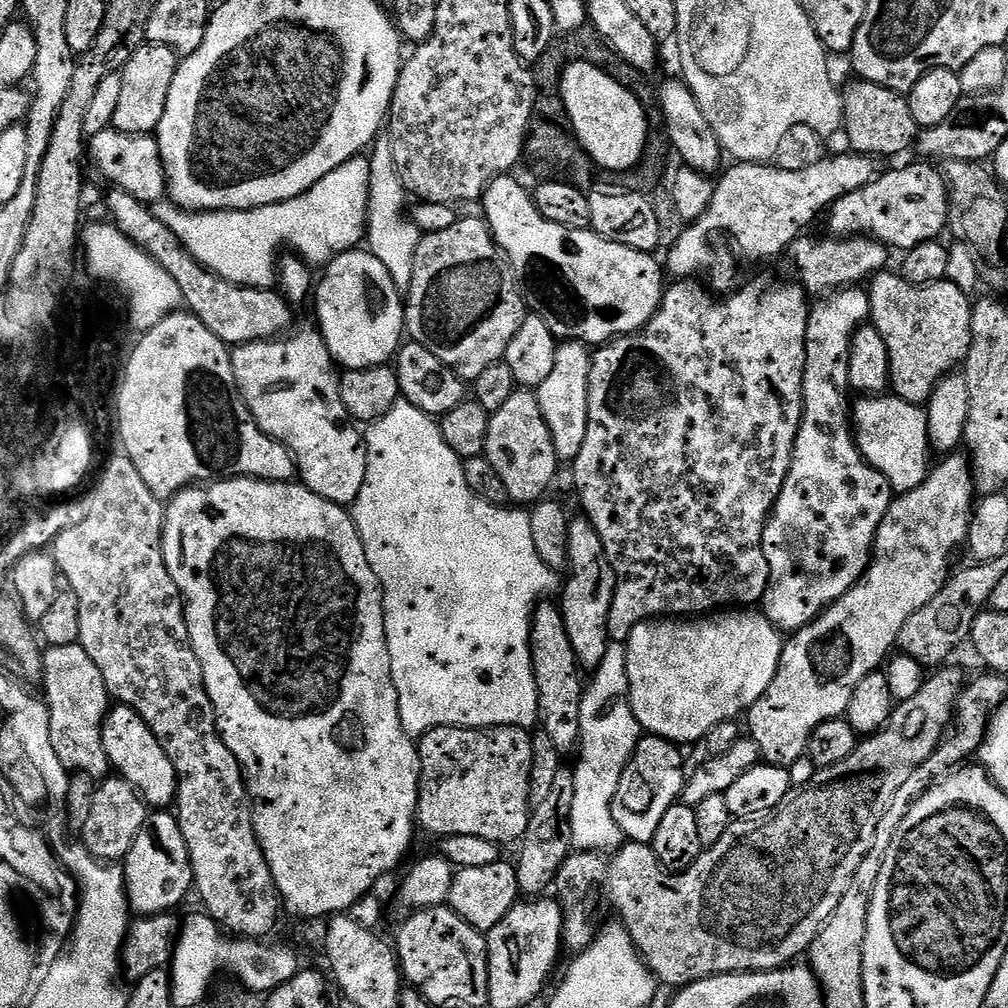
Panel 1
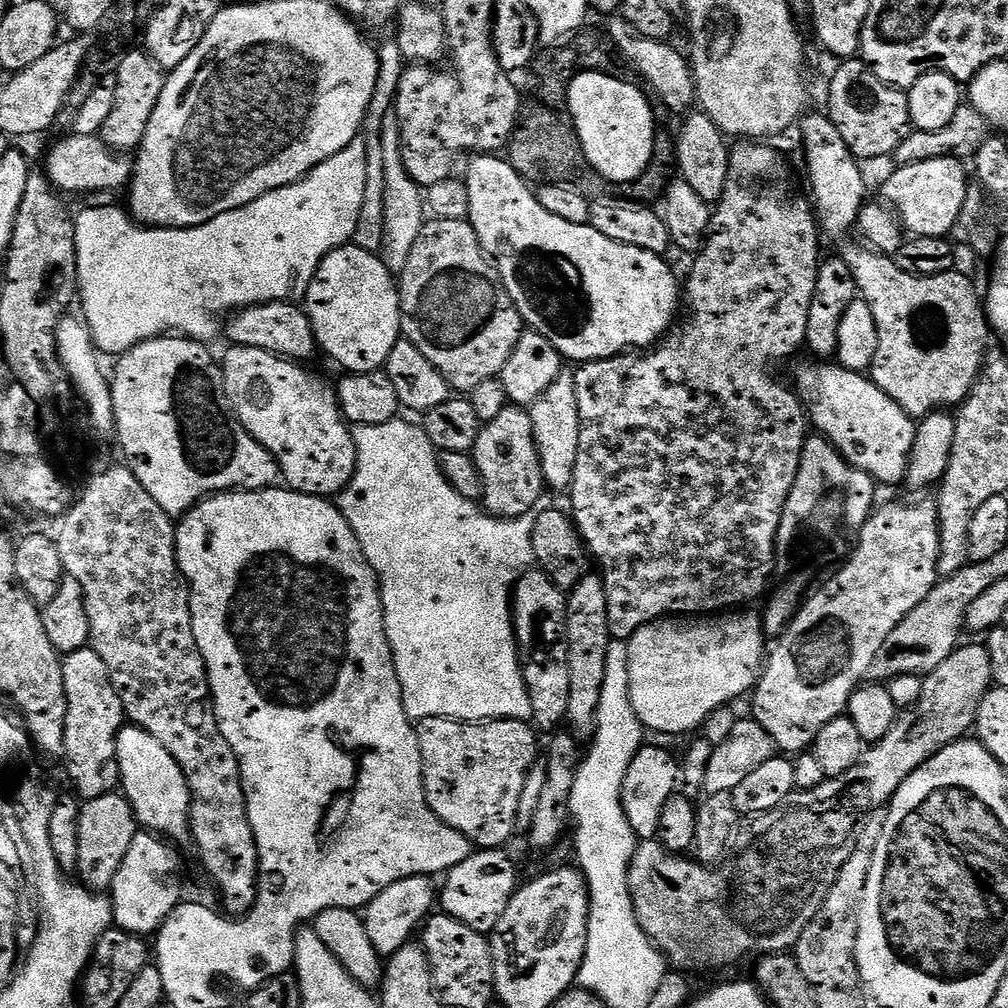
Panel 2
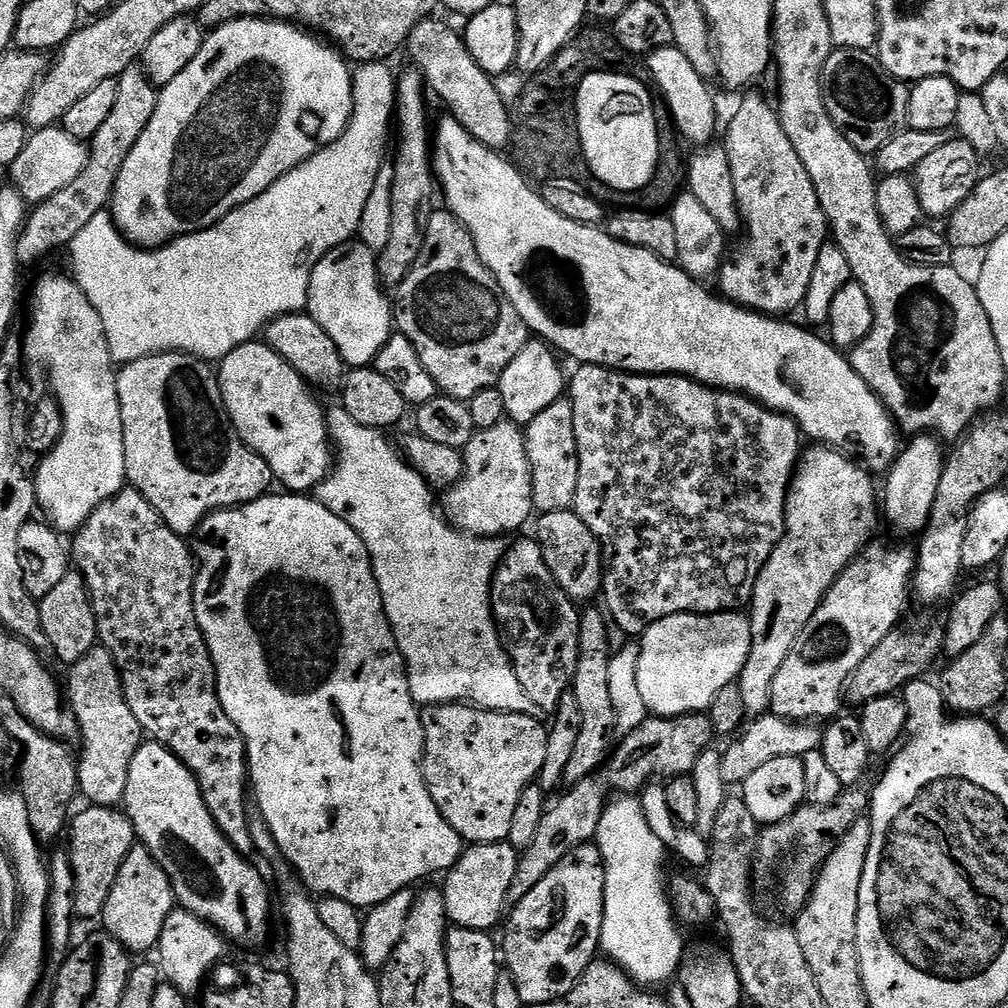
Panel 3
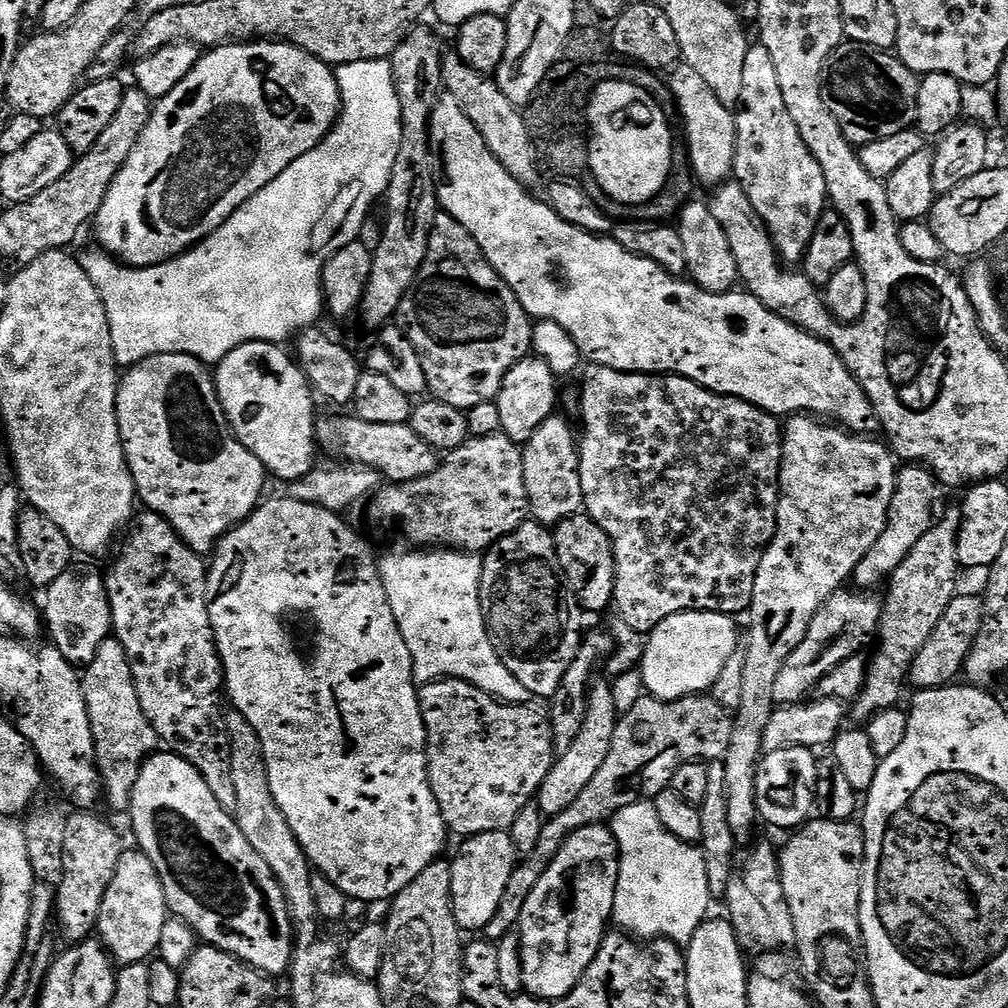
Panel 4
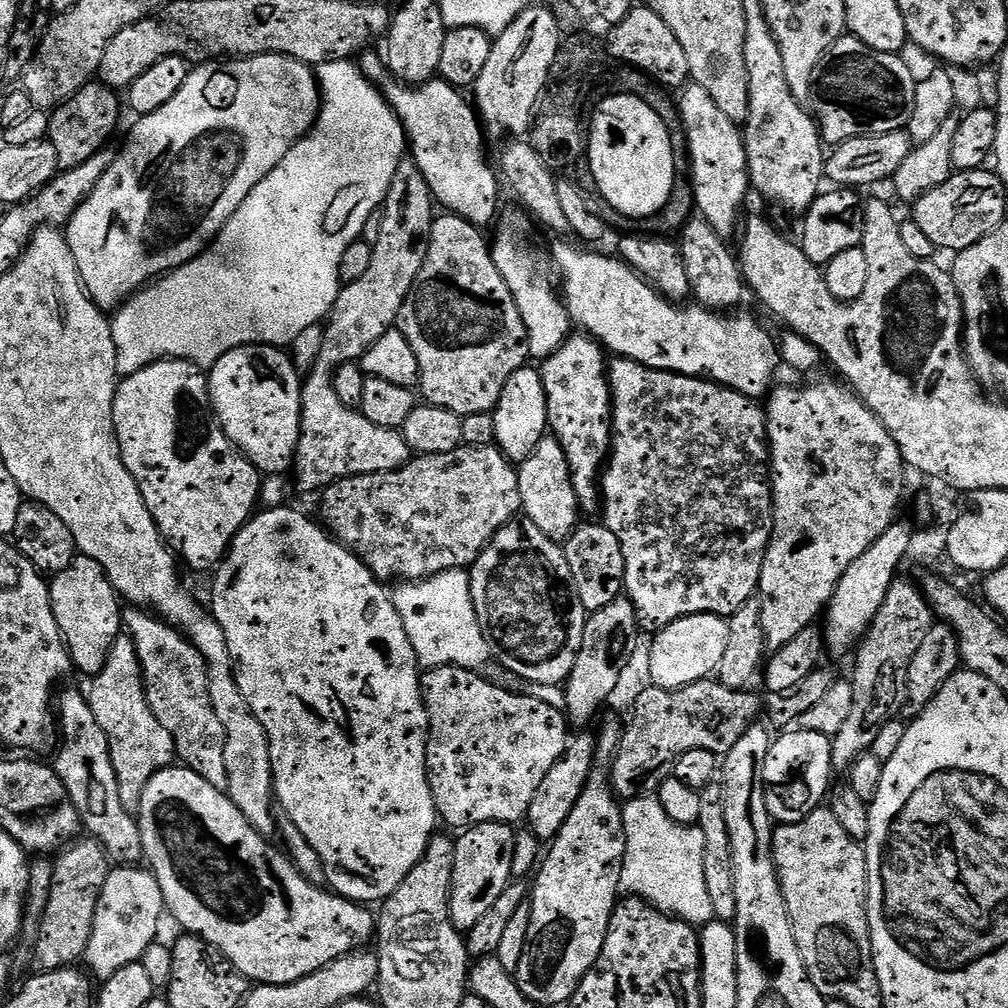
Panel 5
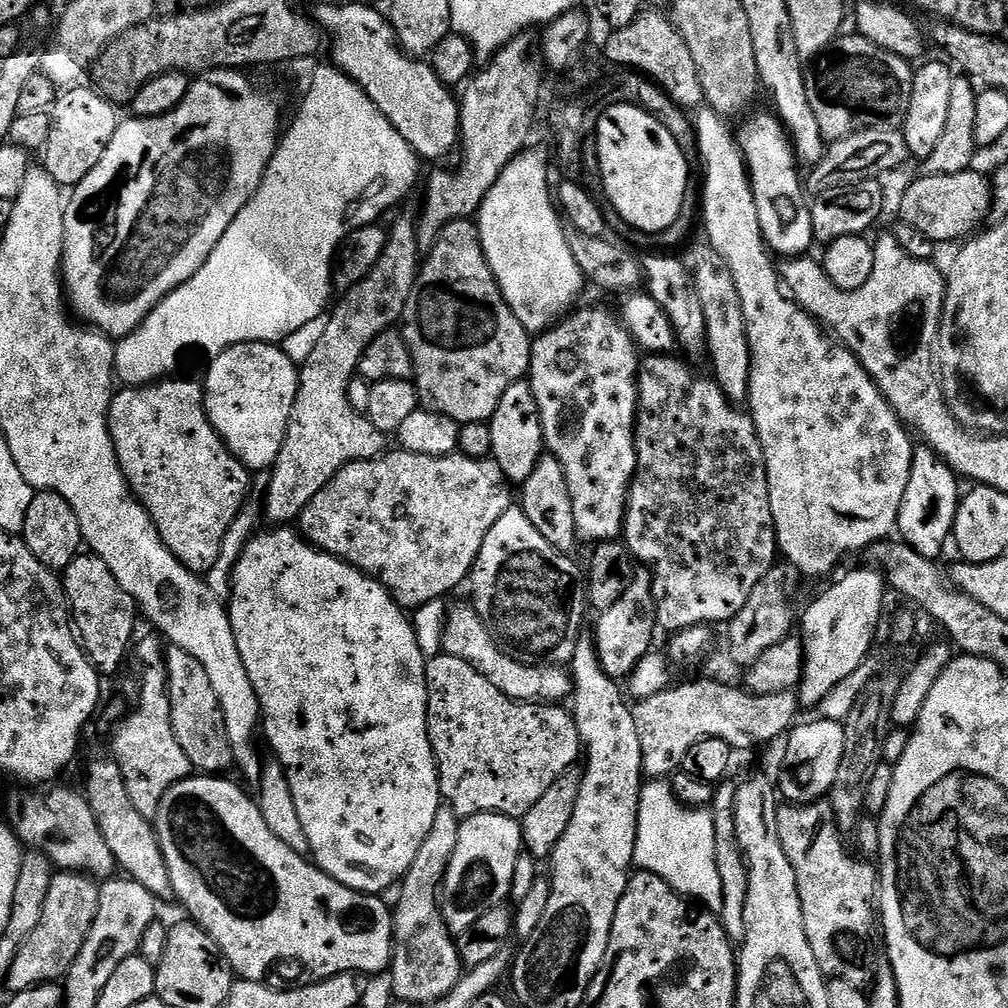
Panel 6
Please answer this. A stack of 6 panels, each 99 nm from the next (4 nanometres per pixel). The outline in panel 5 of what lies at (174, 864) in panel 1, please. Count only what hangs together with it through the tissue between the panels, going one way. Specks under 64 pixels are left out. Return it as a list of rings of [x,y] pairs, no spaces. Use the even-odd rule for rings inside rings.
[[[113,867],[106,878],[106,886],[102,886],[90,942],[84,951],[83,963],[87,971],[97,981],[103,982],[117,970],[122,970],[122,966],[139,964],[148,947],[157,943],[160,919],[165,919],[165,916],[164,895],[147,867]]]

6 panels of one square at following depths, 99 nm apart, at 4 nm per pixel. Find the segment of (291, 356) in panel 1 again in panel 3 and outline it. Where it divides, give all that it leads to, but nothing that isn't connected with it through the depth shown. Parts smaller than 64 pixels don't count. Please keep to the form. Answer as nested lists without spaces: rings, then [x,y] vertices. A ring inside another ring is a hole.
[[[249,342],[238,346],[218,364],[220,389],[228,417],[240,435],[240,441],[254,450],[268,463],[275,483],[285,484],[292,494],[308,494],[327,478],[334,463],[334,449],[328,438],[325,409],[316,405],[313,389],[304,383],[279,354],[263,342]]]

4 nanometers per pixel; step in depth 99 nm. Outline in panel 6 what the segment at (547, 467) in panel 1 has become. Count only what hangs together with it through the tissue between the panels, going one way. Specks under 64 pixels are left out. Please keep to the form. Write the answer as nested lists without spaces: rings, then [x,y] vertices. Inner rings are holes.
[[[385,451],[383,456],[373,460],[350,462],[338,470],[338,474],[310,498],[298,518],[298,528],[312,547],[337,556],[367,576],[377,577],[401,608],[415,610],[426,606],[426,602],[444,600],[447,592],[454,591],[471,577],[486,534],[490,534],[494,522],[502,518],[505,510],[513,507],[514,488],[506,474],[502,474],[502,466],[491,458],[479,460],[463,454],[427,456],[392,451]]]

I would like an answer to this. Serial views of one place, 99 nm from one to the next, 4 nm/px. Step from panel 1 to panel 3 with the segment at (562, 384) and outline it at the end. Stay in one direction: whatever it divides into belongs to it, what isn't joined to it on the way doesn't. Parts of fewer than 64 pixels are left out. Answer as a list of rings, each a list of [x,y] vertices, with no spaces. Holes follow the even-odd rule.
[[[568,398],[556,400],[534,422],[530,422],[523,429],[526,458],[530,462],[532,475],[532,507],[537,513],[567,512],[575,505],[578,490],[578,442],[574,438],[574,410],[572,401]]]

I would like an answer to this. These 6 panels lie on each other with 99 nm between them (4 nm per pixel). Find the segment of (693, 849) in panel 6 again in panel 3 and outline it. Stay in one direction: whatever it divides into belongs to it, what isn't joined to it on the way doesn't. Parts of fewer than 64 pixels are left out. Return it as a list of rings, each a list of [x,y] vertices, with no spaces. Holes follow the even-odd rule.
[[[624,794],[619,798],[613,799],[600,813],[600,821],[596,824],[595,848],[600,851],[600,857],[604,860],[604,877],[606,878],[606,890],[604,891],[604,913],[602,914],[602,932],[600,934],[600,952],[603,953],[611,963],[627,972],[633,981],[640,986],[652,986],[648,984],[664,984],[668,979],[675,977],[680,971],[681,961],[686,955],[684,940],[680,937],[681,929],[678,927],[678,921],[672,911],[672,902],[669,889],[666,887],[666,876],[664,880],[664,856],[666,849],[664,844],[654,835],[654,830],[650,830],[650,824],[646,822],[646,816],[642,810],[639,799],[631,795]]]

